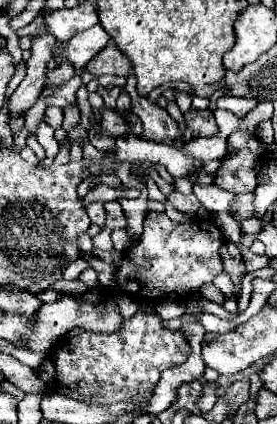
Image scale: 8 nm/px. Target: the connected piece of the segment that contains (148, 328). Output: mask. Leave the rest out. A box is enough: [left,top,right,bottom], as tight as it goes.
[36,311,190,405]

